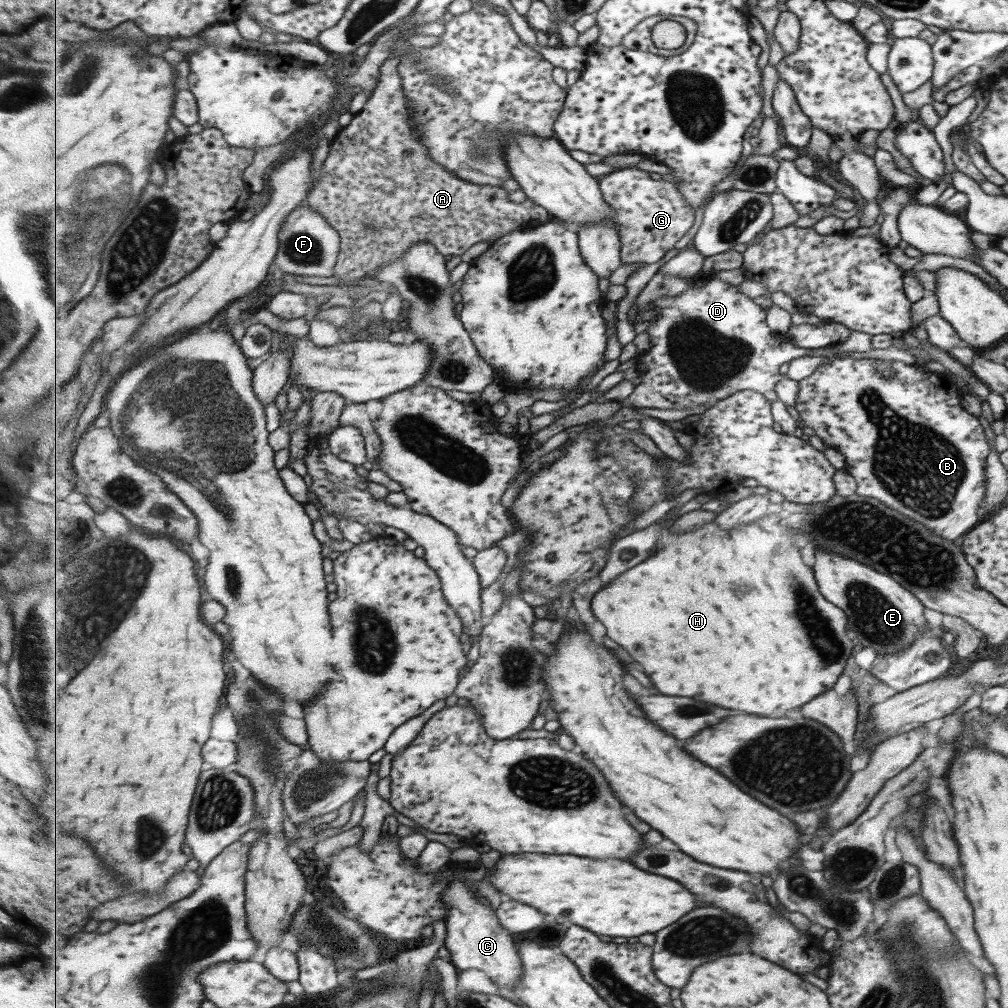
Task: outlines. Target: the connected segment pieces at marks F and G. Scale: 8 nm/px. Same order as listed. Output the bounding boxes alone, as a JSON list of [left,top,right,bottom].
[[275,204,342,281],[600,167,695,263]]

